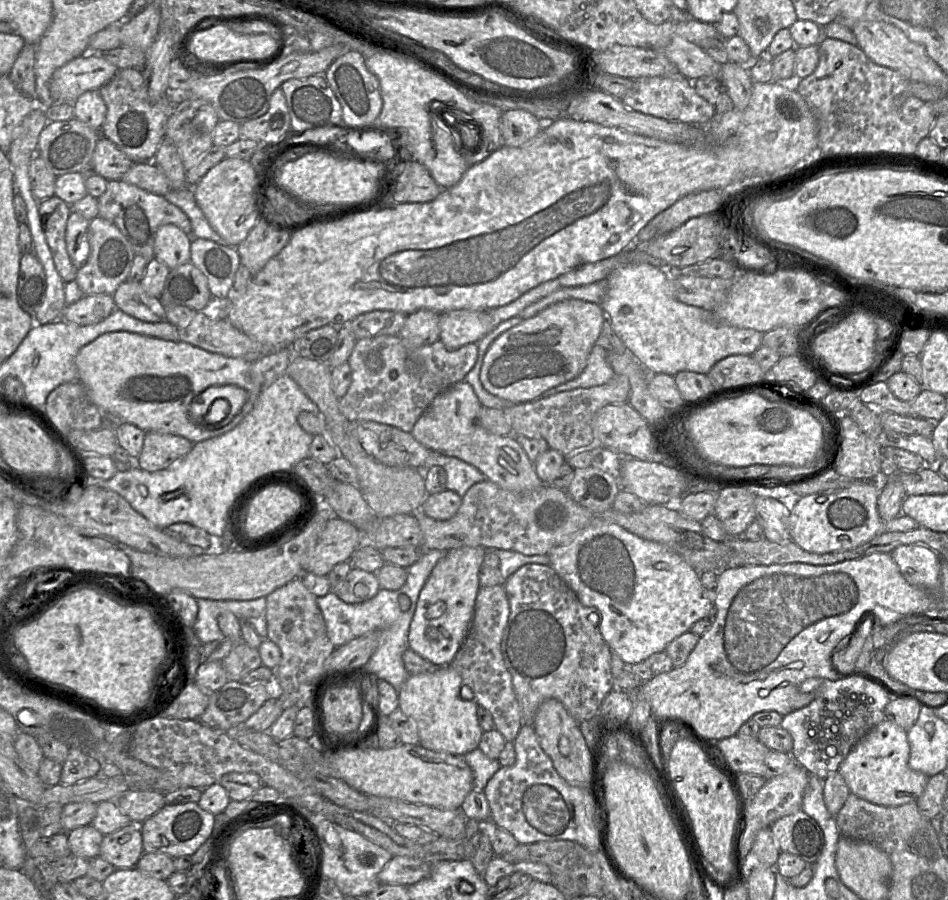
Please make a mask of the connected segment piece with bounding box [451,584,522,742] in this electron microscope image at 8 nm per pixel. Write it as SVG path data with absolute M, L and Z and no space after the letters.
M504 584L481 587L476 597L470 630L451 666L461 676L463 684L470 688L476 703L490 712L495 729L506 742L513 742L522 726L522 716L512 677L501 652L501 641L509 614L510 605Z

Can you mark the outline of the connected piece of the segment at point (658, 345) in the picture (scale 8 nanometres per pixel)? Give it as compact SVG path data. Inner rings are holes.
M634 264L619 267L606 278L607 292L600 306L613 330L649 374L664 373L675 376L680 371L708 374L723 358L755 353L762 345L764 333L723 323L716 318L713 311L678 301L673 297L673 274L667 268Z

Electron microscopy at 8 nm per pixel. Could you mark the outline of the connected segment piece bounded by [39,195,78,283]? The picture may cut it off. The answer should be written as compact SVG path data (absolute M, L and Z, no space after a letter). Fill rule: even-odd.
M56 195L39 201L42 229L56 270L64 283L74 281L78 271L66 249L65 233L70 213L70 205Z

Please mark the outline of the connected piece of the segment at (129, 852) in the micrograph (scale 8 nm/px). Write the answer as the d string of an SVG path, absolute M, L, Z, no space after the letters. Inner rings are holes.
M131 823L121 829L105 834L99 856L120 868L135 868L144 853L140 828Z

